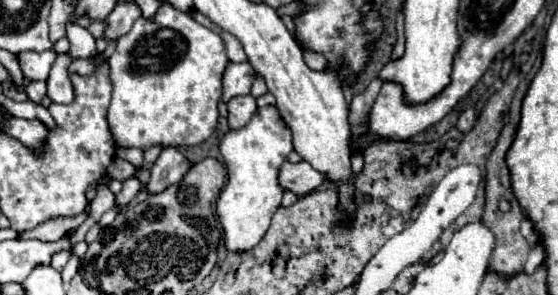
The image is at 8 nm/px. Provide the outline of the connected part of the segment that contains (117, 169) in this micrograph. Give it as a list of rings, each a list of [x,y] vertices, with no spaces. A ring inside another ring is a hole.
[[[115,158],[113,166],[109,166],[109,170],[107,170],[107,176],[113,176],[115,180],[121,180],[121,182],[133,174],[135,174],[135,166],[129,164],[127,160],[121,160],[121,158]]]

